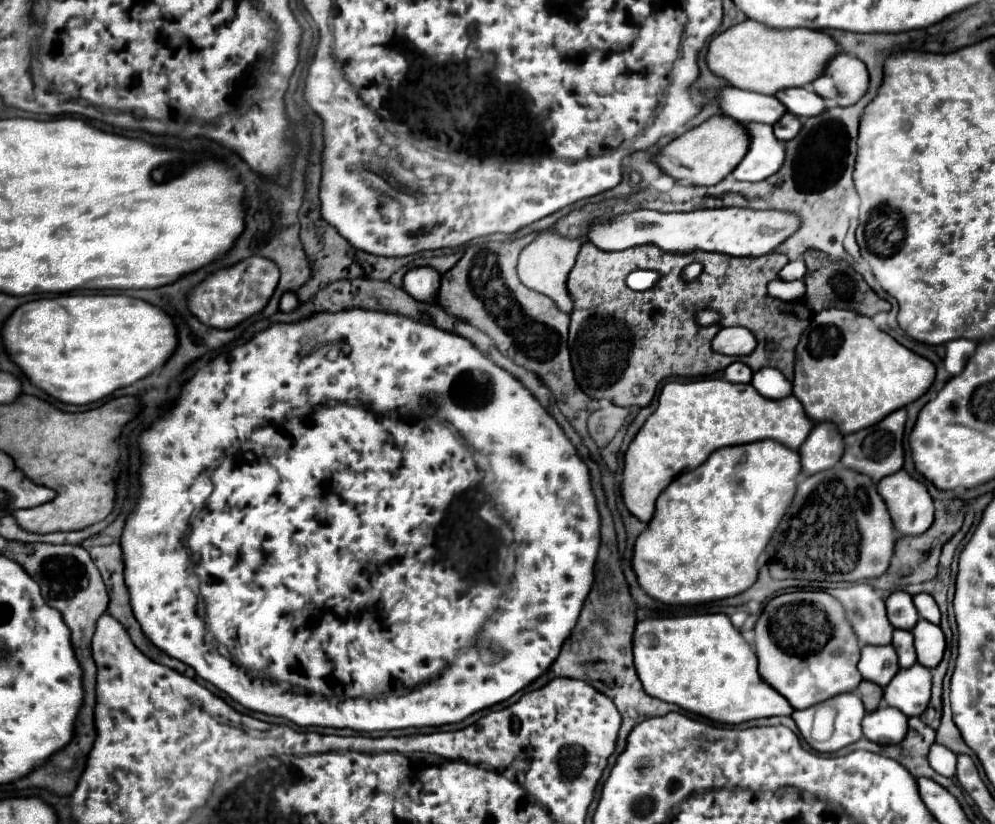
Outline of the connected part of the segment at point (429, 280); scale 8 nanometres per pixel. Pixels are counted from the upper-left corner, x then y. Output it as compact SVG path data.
M413 267L405 273L403 287L411 297L427 303L435 303L435 293L439 289L441 273L433 267Z

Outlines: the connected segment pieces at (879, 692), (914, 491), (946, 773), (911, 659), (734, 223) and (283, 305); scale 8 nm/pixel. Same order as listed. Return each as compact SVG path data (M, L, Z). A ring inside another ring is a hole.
M861 681L857 687L857 693L861 695L861 701L865 703L867 711L875 711L881 705L883 699L883 687L871 683L871 681Z
M907 471L879 481L879 493L887 501L893 525L901 535L921 535L933 523L935 505L927 487Z
M933 743L929 749L929 763L931 767L941 773L943 777L953 777L955 775L955 763L957 763L957 755L947 749L945 745Z
M895 629L895 631L893 631L893 645L895 645L895 651L897 651L897 655L899 655L899 665L901 665L901 667L911 667L913 663L917 663L911 631Z
M721 207L699 209L689 213L659 213L649 209L637 209L617 215L611 221L595 223L589 229L589 239L601 251L623 251L633 245L655 243L665 251L717 251L735 257L759 257L775 251L785 239L789 239L801 225L801 219L791 211L775 209L747 209L747 207Z
M287 291L287 293L283 293L283 297L281 297L281 303L279 303L279 309L281 309L281 311L289 313L289 311L293 311L297 305L299 305L299 299L297 299L297 295L295 295L293 291Z

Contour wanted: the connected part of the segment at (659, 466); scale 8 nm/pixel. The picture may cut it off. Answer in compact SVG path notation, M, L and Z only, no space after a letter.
M725 379L670 381L659 395L657 411L647 419L625 453L623 501L637 519L649 523L655 513L655 501L669 481L683 471L699 467L715 449L763 439L775 439L791 449L799 449L813 425L795 395L773 401L761 397L749 383L737 385Z

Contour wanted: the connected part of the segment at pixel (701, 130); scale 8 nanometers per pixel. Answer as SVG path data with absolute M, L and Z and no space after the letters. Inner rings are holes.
M715 115L701 123L699 127L683 133L661 149L655 163L663 173L675 181L689 181L691 185L715 185L725 179L745 157L749 149L749 135L741 123L731 121L729 117Z

